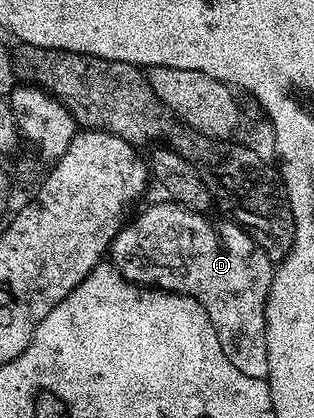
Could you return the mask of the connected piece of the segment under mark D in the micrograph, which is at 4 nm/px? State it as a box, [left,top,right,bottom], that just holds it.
[110,202,275,380]

